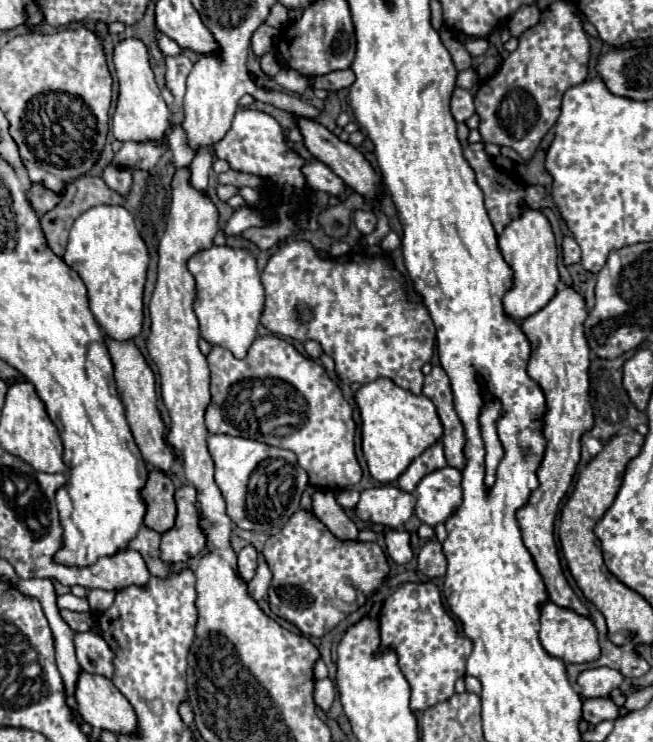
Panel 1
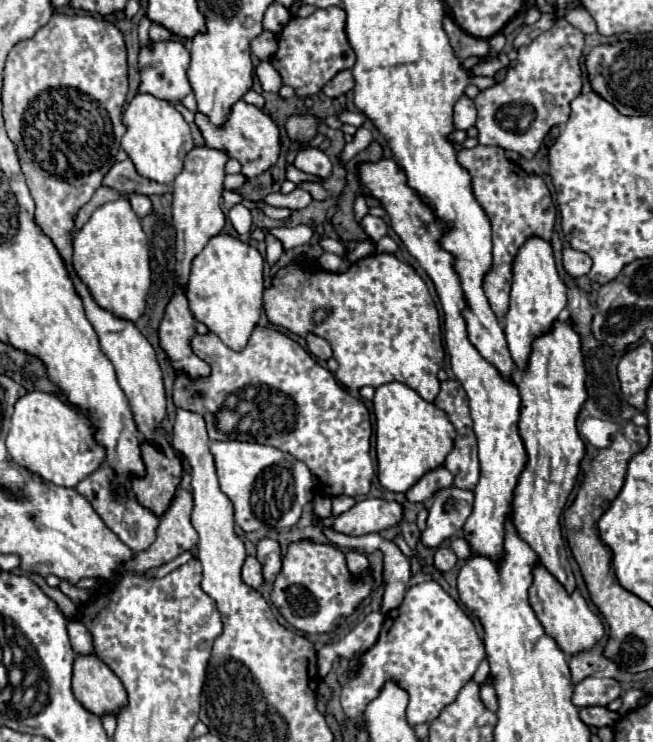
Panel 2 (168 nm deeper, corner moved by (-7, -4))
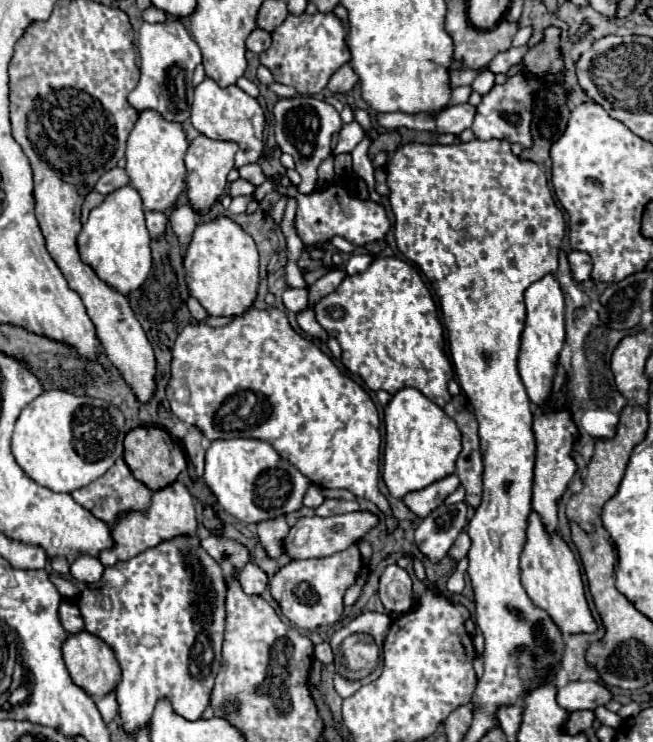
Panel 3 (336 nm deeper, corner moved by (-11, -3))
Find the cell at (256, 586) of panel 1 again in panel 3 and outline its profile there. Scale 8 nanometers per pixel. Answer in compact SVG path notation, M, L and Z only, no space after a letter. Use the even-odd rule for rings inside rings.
M281 515L279 519L267 519L267 521L259 523L257 535L259 535L259 541L263 543L263 547L267 549L269 557L277 559L283 555L281 539L287 535L287 531L289 531L289 525L285 521L285 515Z

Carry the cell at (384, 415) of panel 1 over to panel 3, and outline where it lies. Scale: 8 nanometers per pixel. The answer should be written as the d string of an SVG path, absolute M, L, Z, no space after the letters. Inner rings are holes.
M405 387L393 395L385 407L385 449L383 449L383 481L389 493L397 499L405 497L411 491L419 491L455 471L455 461L461 453L461 433L455 421L431 399L413 387Z

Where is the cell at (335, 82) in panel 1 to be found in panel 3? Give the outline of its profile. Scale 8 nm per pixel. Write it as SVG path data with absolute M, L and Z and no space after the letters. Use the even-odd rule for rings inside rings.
M343 65L341 69L337 69L333 73L333 77L329 79L327 89L333 91L333 93L347 93L347 91L351 91L357 85L357 81L359 81L359 77L351 69L351 65Z

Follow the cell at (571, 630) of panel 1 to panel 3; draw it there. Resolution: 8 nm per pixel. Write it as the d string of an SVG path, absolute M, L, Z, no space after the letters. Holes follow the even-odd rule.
M531 511L529 513L529 527L527 527L527 545L521 553L521 583L531 597L531 601L545 609L551 619L557 623L557 627L563 631L563 635L573 633L593 633L597 629L597 623L591 617L585 589L581 581L581 571L575 561L575 555L563 541L559 533L549 533L543 525L541 517Z

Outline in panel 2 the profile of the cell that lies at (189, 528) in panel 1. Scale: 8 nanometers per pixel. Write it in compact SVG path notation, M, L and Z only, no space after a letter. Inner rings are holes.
M179 488L179 490L177 490L177 496L175 496L175 500L173 500L173 504L171 504L171 508L159 518L157 540L151 544L149 550L135 554L135 558L133 558L129 564L125 564L125 568L137 570L137 572L155 570L155 568L159 568L159 566L171 562L171 560L177 558L179 554L183 554L183 552L195 548L197 542L199 542L199 536L197 536L197 532L195 532L195 528L193 528L193 524L191 524L191 512L193 512L193 494L191 494L189 490Z

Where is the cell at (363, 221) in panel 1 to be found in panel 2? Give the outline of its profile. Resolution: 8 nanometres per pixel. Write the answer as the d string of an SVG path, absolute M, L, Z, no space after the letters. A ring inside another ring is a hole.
M367 214L361 224L363 224L367 236L369 236L373 242L379 242L379 240L387 234L387 224L385 224L385 220L381 220L381 218L377 218L377 216Z

